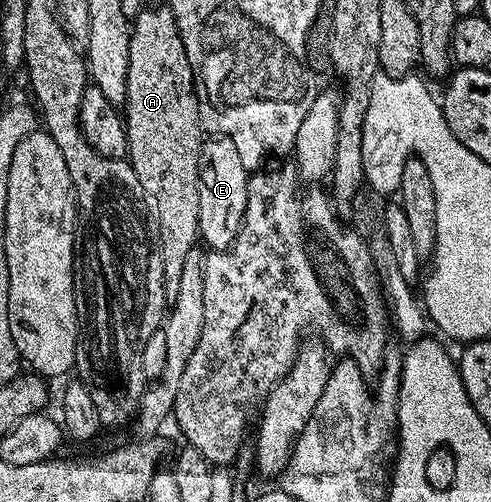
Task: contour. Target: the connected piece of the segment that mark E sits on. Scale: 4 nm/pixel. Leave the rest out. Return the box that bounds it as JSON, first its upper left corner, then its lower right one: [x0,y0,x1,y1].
[198,137,248,251]

